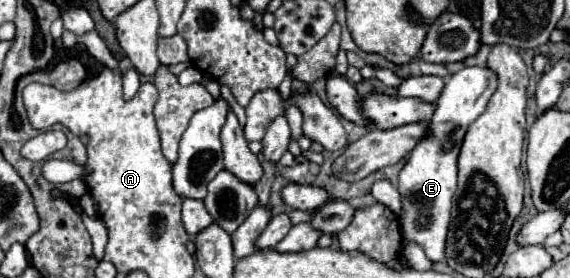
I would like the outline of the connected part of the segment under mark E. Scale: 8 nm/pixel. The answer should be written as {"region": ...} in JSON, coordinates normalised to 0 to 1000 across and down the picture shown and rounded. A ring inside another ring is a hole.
{"region":[[[812,241],[788,277],[760,421],[749,442],[749,486],[721,536],[711,601],[700,622],[700,701],[707,766],[700,773],[704,845],[728,867],[756,939],[781,939],[781,853],[791,795],[791,737],[802,680],[802,565],[823,450],[851,399],[854,363],[872,320],[872,270],[854,241]]]}

